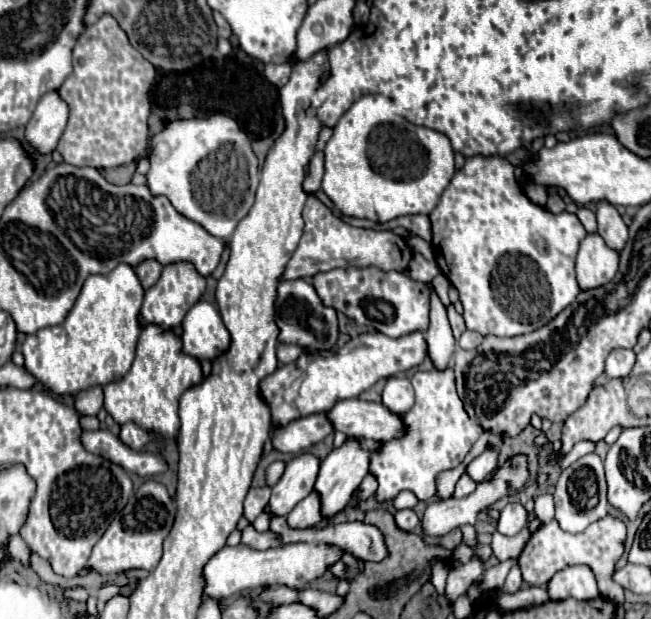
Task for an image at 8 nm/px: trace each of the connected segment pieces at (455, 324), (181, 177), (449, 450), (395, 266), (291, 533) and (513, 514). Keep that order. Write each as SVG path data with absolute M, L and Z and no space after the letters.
M454 306L448 308L448 318L450 318L450 326L453 332L453 336L456 340L467 330L465 321L461 314L454 312Z
M214 114L210 118L194 118L194 120L176 120L168 122L160 134L156 134L150 142L150 172L148 188L152 194L164 194L172 202L172 206L188 216L190 220L204 226L212 236L228 240L236 230L238 222L248 214L254 204L254 194L258 188L258 160L250 148L250 140L246 132L238 126L238 122L226 114Z
M452 368L444 372L416 372L412 376L412 386L416 390L416 404L410 412L402 414L406 436L386 442L382 452L372 454L370 458L370 472L378 478L378 500L394 500L402 490L414 492L418 500L434 498L436 474L460 466L472 444L482 434L482 428L468 418L456 394Z
M310 196L302 210L304 218L304 234L296 252L292 254L286 270L282 272L280 280L298 280L298 278L312 278L318 272L330 272L336 268L346 266L374 266L378 270L398 270L404 272L408 268L410 250L406 240L396 236L392 230L374 230L374 228L354 228L342 222L332 210L322 204L316 196Z
M272 516L270 530L278 532L284 540L284 544L290 542L326 542L334 546L342 546L348 554L352 554L360 562L382 562L382 558L388 556L388 548L384 542L382 532L376 526L370 526L366 522L344 522L344 524L324 524L322 528L304 528L304 530L292 530L286 524L286 518Z
M510 502L504 506L500 520L498 520L498 532L504 536L514 536L528 524L528 512L522 504Z

